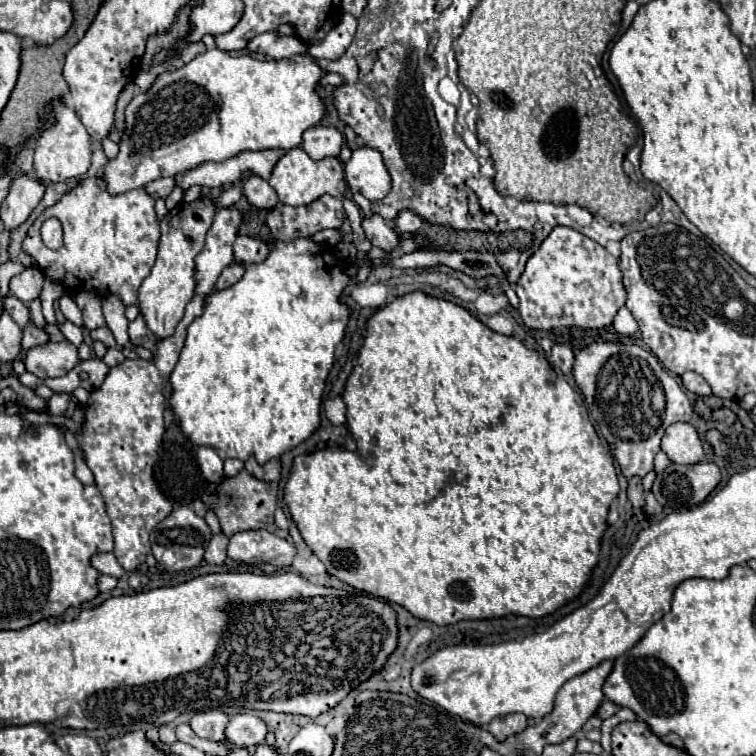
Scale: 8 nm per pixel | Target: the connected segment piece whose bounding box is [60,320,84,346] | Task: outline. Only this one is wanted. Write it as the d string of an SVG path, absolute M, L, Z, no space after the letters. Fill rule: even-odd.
M68 320L60 326L60 330L62 330L62 334L74 344L74 346L80 346L82 344L82 340L84 340L84 336L82 336L82 328L78 328L76 324L70 324Z

